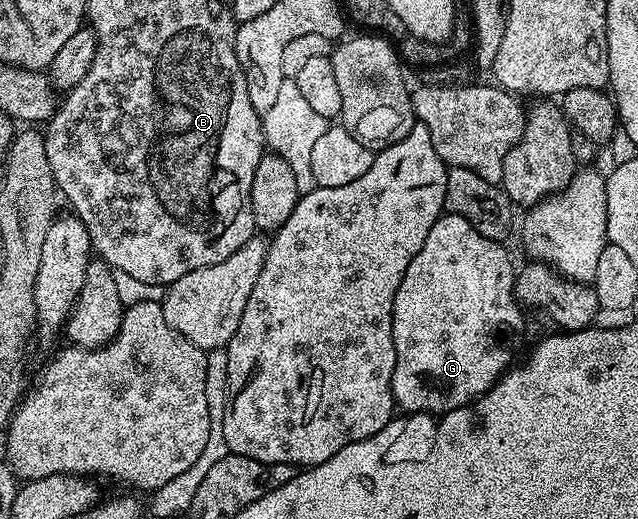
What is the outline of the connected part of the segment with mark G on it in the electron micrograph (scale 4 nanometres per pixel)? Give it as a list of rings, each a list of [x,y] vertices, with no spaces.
[[[441,214],[438,222],[430,226],[430,234],[426,234],[426,242],[422,242],[422,250],[414,254],[410,266],[406,266],[406,274],[402,274],[402,282],[398,286],[398,294],[392,303],[392,333],[394,334],[394,350],[396,351],[396,365],[391,376],[392,398],[395,407],[404,414],[433,414],[441,415],[462,405],[470,404],[478,397],[484,396],[497,381],[513,367],[517,359],[516,347],[520,344],[520,335],[524,332],[524,316],[521,305],[516,299],[514,291],[514,267],[503,243],[486,238],[466,222],[466,218]]]

